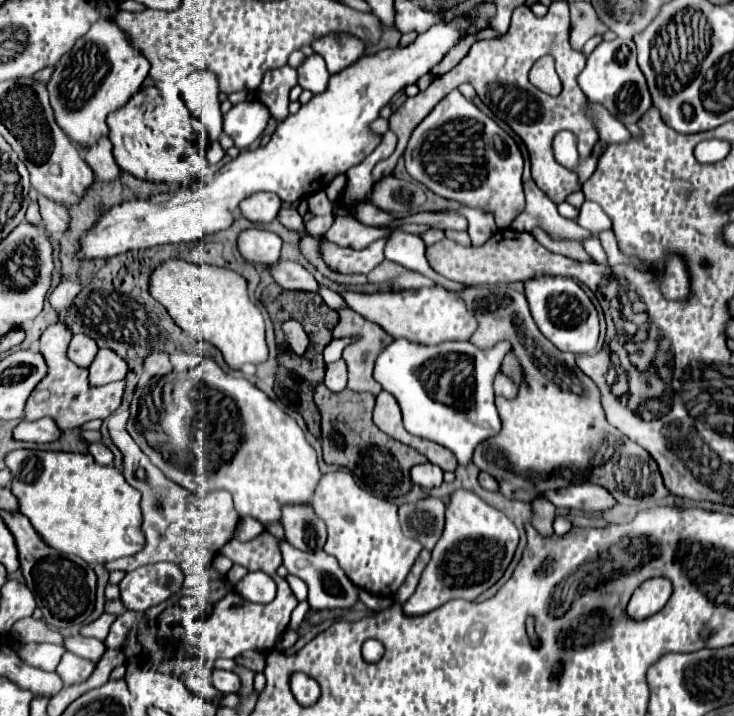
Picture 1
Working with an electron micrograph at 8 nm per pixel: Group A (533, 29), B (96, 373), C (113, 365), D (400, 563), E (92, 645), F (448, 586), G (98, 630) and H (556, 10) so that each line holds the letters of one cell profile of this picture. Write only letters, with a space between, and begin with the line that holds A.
A H
B C
D
E
F
G

